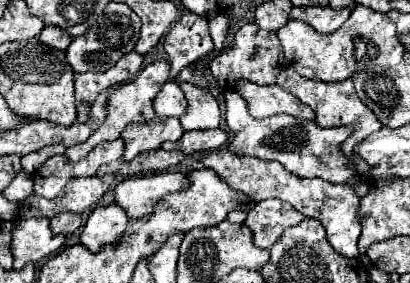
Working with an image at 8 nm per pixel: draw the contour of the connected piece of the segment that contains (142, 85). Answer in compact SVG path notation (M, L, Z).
M157 60L157 62L151 62L149 66L145 66L143 70L139 70L139 74L119 86L113 96L109 96L109 104L107 104L107 116L105 116L105 124L101 124L101 128L97 128L83 144L77 144L77 146L71 146L67 148L67 156L73 160L73 162L79 162L83 156L87 156L87 152L91 148L95 148L97 144L101 142L107 142L107 140L117 140L119 134L123 132L123 128L131 122L147 122L155 116L155 110L153 110L153 100L157 96L157 92L161 90L161 86L169 80L169 62L167 60Z

